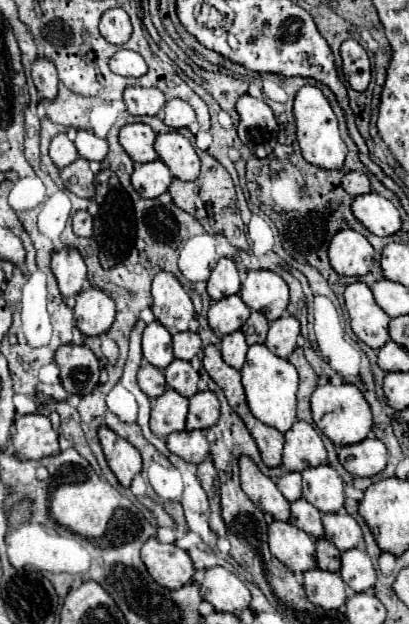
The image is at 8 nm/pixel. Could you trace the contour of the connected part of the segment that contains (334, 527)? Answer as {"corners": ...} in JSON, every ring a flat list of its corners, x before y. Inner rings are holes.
{"corners":[[346,511,326,513,322,517,322,525,324,525,324,537,332,541,340,551,354,549,362,541,360,525]]}

